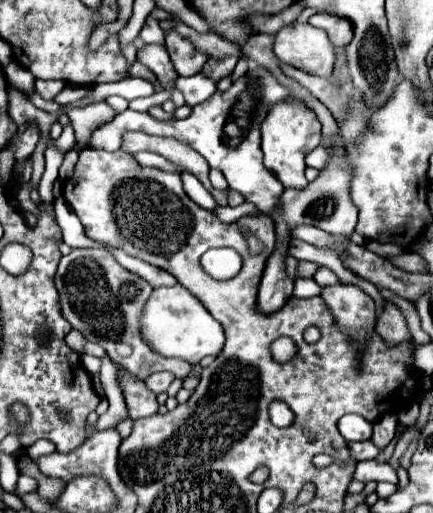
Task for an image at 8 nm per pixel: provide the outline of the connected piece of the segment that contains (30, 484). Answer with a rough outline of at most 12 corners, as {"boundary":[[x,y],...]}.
{"boundary":[[19,475],[17,493],[31,493],[37,489],[37,479]]}

